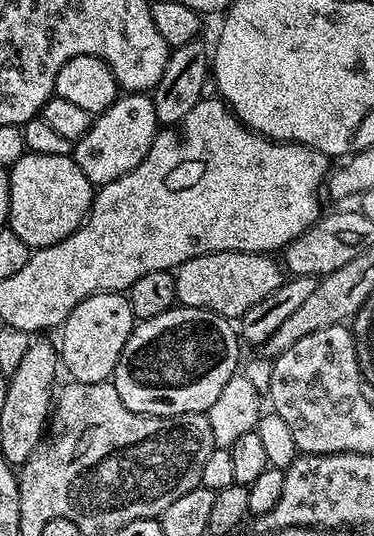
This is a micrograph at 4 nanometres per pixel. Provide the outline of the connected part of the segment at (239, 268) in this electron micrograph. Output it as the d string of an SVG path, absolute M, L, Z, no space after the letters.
M209 253L188 259L174 273L177 304L188 309L210 309L227 319L240 319L260 299L282 286L284 269L264 253Z

